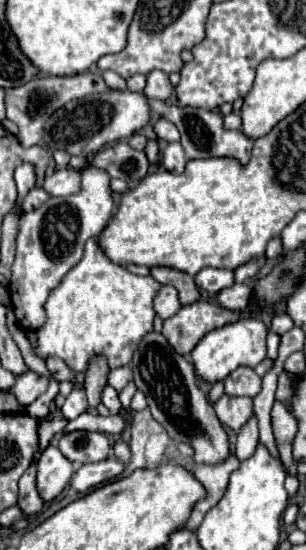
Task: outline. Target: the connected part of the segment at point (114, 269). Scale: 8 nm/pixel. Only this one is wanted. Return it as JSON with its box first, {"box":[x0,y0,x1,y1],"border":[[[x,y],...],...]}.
{"box":[32,239,160,371],"border":[[[88,239],[82,259],[64,275],[62,283],[46,301],[46,323],[36,329],[32,351],[40,359],[60,357],[76,371],[88,371],[90,359],[104,355],[110,369],[124,367],[132,361],[142,337],[152,331],[154,309],[152,299],[160,283],[154,277],[132,275],[126,267],[114,265],[98,247],[98,239]]]}

